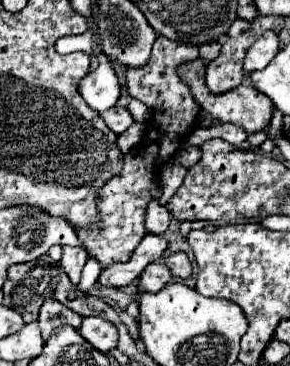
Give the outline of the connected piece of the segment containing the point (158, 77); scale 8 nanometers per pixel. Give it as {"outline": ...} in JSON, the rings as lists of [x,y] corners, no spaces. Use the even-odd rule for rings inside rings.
{"outline":[[[156,37],[152,53],[154,55],[148,59],[146,67],[126,71],[128,93],[140,99],[142,103],[150,105],[154,113],[152,123],[146,125],[146,139],[136,151],[126,153],[124,169],[120,171],[120,175],[112,177],[102,187],[98,195],[98,211],[102,215],[102,223],[90,229],[76,231],[78,237],[84,241],[84,247],[90,251],[92,257],[100,261],[102,267],[108,267],[114,261],[128,261],[138,241],[146,235],[144,209],[152,197],[162,195],[158,185],[158,169],[174,155],[180,139],[192,131],[196,123],[196,115],[200,111],[190,87],[184,85],[184,81],[178,77],[178,67],[194,61],[198,57],[198,47],[178,45],[170,39],[162,41],[162,37]]]}

